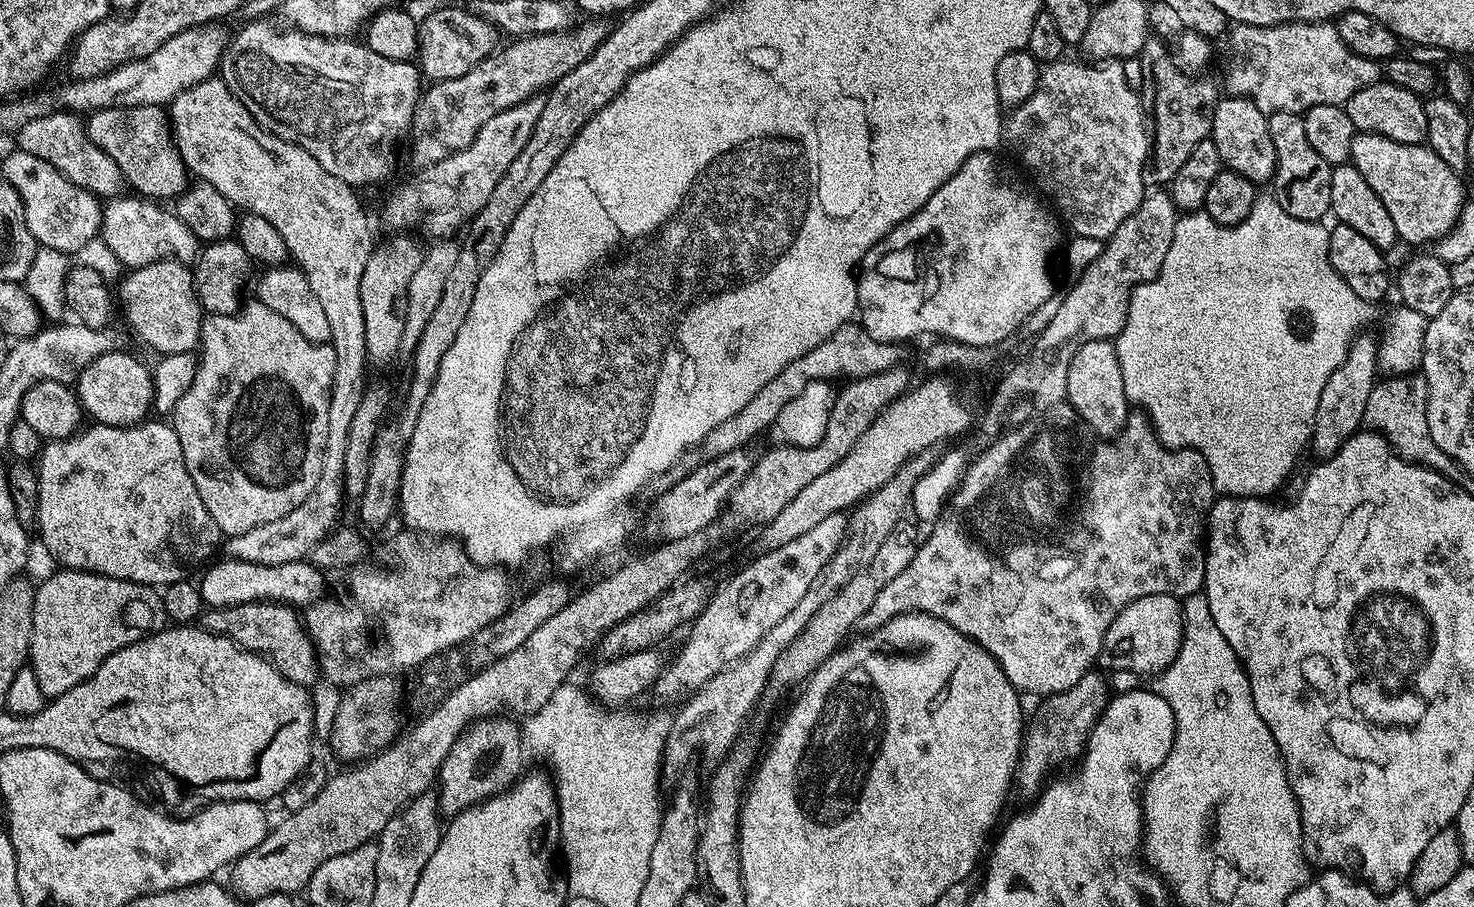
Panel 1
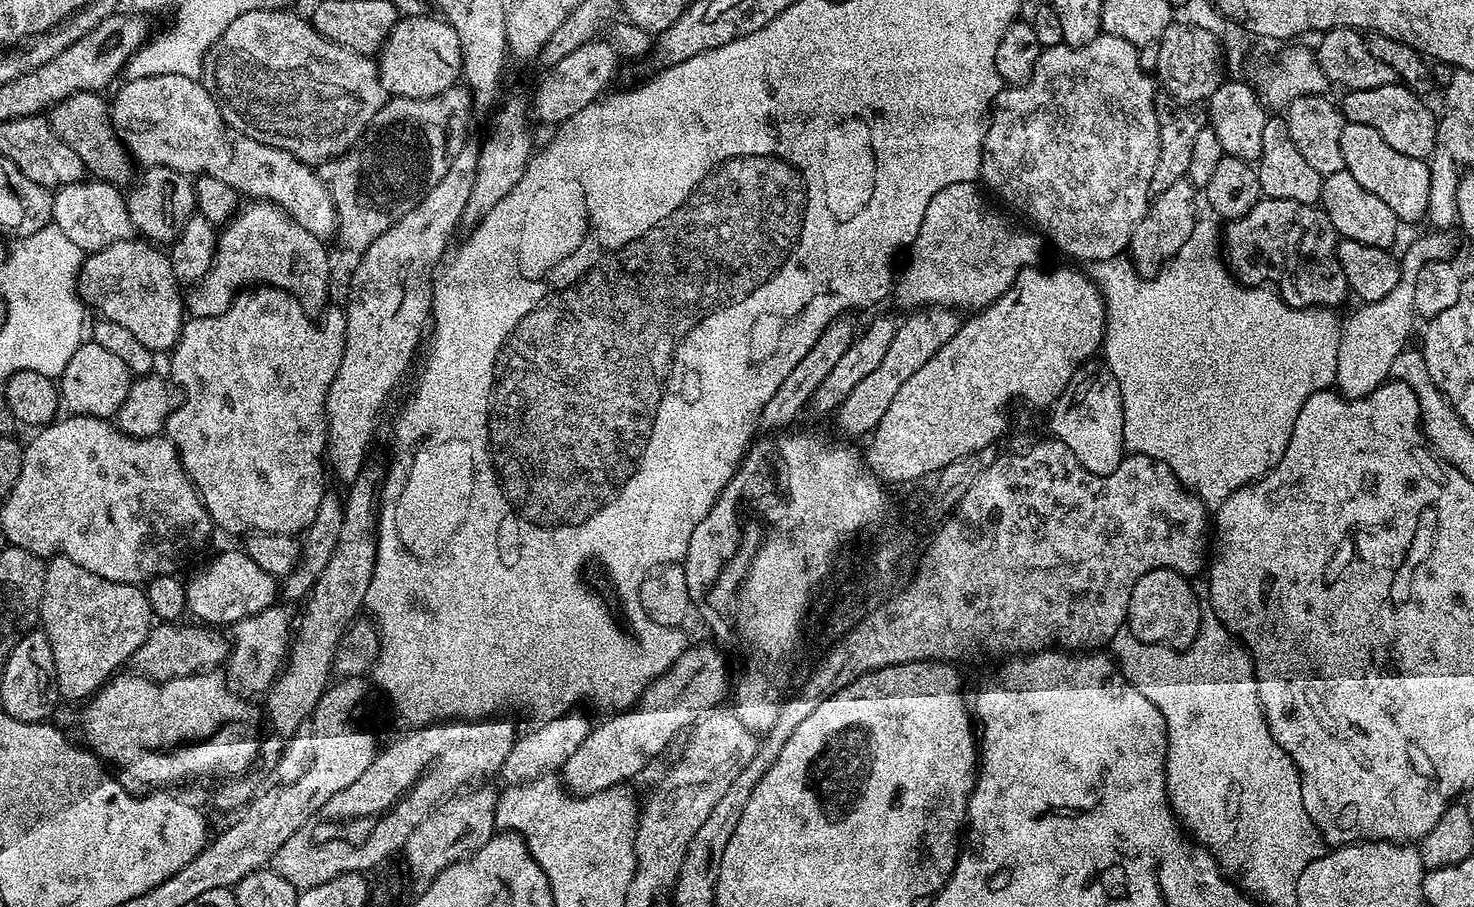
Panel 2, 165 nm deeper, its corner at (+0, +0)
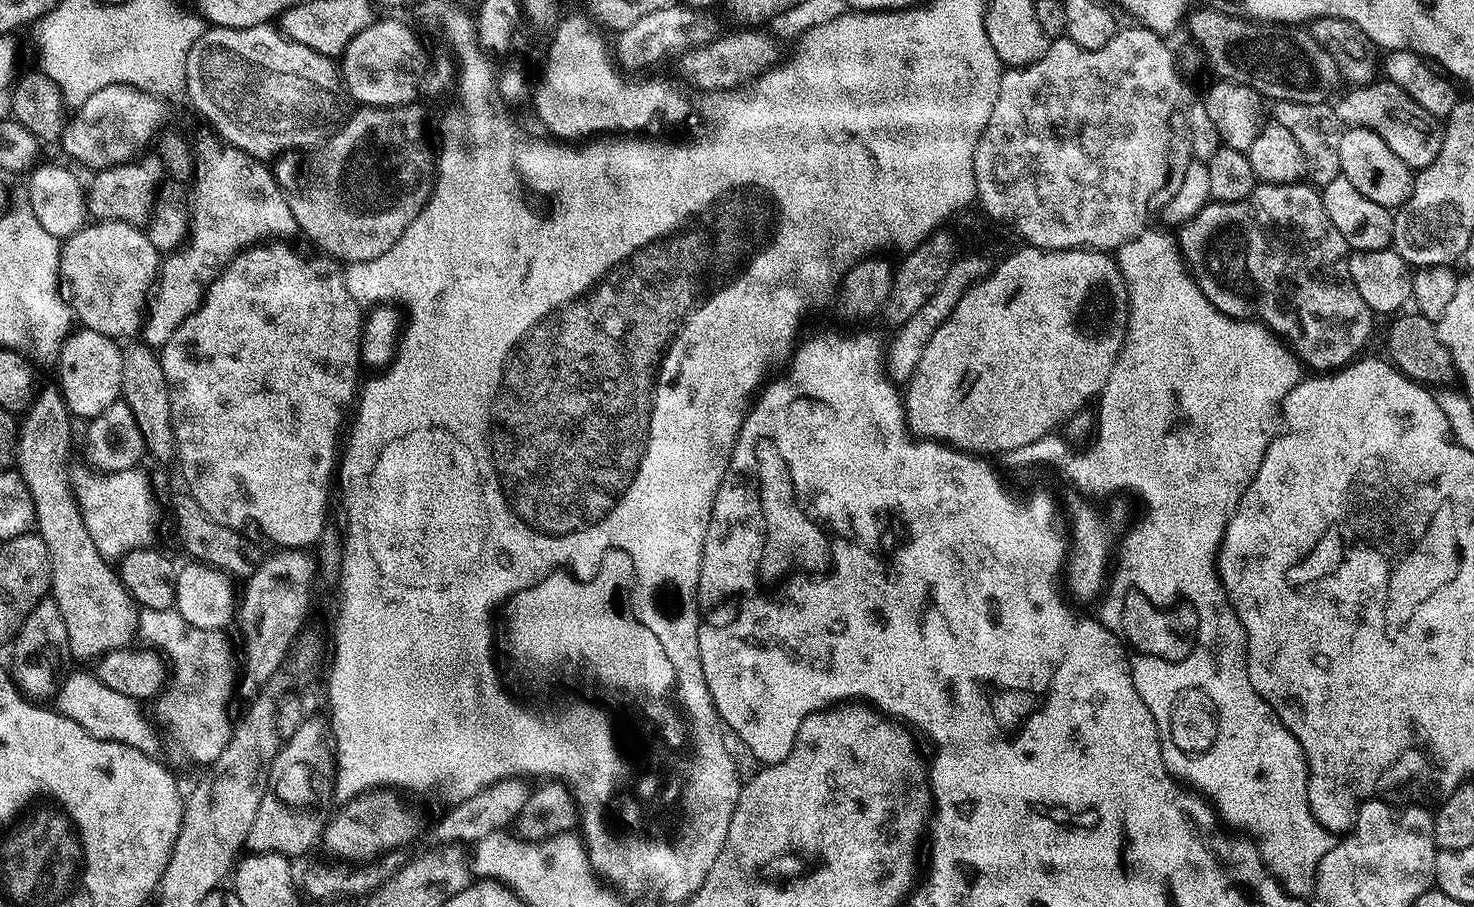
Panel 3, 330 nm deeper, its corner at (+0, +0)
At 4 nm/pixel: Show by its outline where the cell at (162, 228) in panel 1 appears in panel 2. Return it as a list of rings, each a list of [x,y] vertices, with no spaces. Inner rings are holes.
[[[98,179],[60,186],[52,199],[53,223],[86,254],[105,249],[116,241],[131,239],[136,229],[127,210],[125,195],[120,192],[117,185]]]

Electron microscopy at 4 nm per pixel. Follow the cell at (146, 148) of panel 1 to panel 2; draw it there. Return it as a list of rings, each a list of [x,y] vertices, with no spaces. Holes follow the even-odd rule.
[[[100,92],[72,93],[70,98],[58,102],[51,108],[51,126],[54,134],[78,154],[85,169],[95,179],[124,186],[128,179],[127,184],[133,179],[134,161],[128,149],[120,141],[120,137],[116,135],[116,130],[112,126],[109,101],[103,100],[102,97]]]

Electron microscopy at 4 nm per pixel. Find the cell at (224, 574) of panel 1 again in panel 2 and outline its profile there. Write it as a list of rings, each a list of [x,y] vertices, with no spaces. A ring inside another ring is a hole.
[[[241,549],[228,550],[220,553],[206,564],[202,565],[194,574],[189,578],[186,584],[187,590],[187,611],[195,615],[193,616],[197,621],[204,623],[208,626],[216,628],[231,626],[246,617],[253,616],[260,613],[262,610],[271,607],[278,598],[280,592],[280,584],[277,577],[266,573],[262,567],[258,566],[253,559],[244,553]]]

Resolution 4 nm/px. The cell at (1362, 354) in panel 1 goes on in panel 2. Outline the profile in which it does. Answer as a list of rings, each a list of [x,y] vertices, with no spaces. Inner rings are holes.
[[[1428,230],[1425,236],[1418,237],[1404,253],[1399,253],[1400,273],[1394,290],[1390,290],[1390,294],[1386,294],[1386,298],[1378,302],[1361,303],[1360,309],[1349,320],[1343,321],[1334,388],[1347,400],[1357,400],[1375,392],[1378,385],[1392,376],[1394,358],[1398,358],[1398,354],[1410,344],[1408,335],[1412,332],[1412,320],[1414,321],[1414,282],[1418,278],[1418,270],[1422,270],[1426,262],[1453,259],[1452,251],[1456,248],[1456,240],[1452,234],[1448,230]]]

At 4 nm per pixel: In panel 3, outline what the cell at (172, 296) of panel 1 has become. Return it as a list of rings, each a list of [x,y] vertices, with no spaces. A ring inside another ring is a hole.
[[[124,221],[88,222],[60,245],[59,283],[71,305],[73,317],[83,327],[113,338],[132,336],[141,331],[146,305],[149,303],[161,263],[161,253],[150,243],[148,233],[143,227]]]

